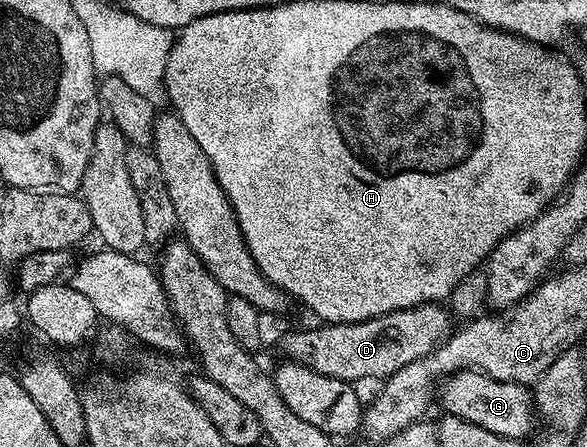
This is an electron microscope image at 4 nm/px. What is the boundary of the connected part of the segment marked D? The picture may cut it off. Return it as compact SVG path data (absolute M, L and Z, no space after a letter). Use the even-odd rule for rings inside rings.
M420 304L417 308L404 308L395 310L391 314L376 316L363 322L354 324L326 324L322 323L321 328L305 328L302 332L293 332L285 341L282 342L281 348L289 352L290 361L302 364L305 368L315 370L315 374L323 374L327 378L339 378L350 382L357 380L377 380L384 382L388 380L391 374L403 370L407 362L415 362L427 354L431 354L445 343L451 335L451 313L448 307L436 304Z

